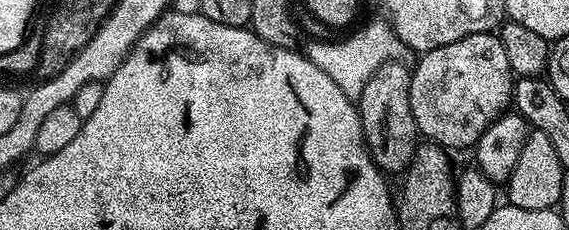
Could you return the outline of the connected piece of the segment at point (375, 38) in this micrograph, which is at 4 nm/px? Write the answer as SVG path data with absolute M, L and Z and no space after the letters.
M389 22L370 23L363 31L342 39L339 43L322 43L326 41L314 41L308 51L308 58L312 65L324 69L332 81L336 81L338 88L346 94L347 99L357 101L362 96L367 81L378 69L398 57L404 51L404 44L399 39L397 32Z

